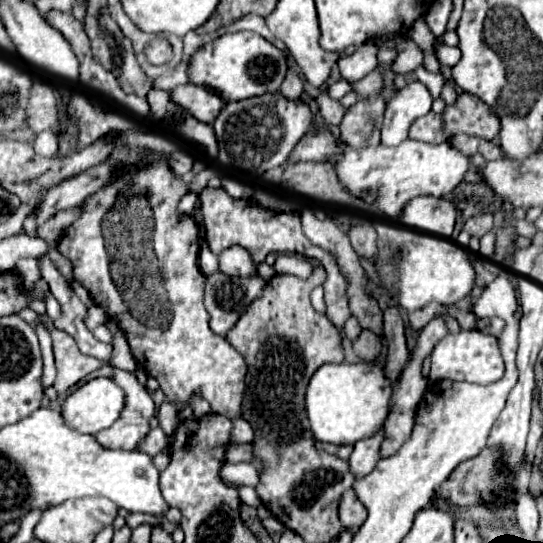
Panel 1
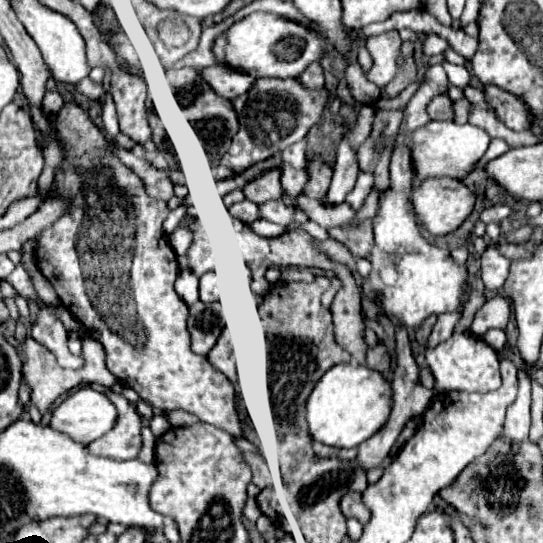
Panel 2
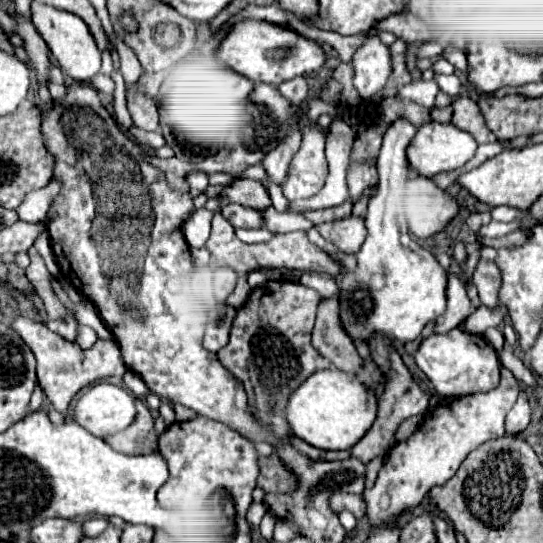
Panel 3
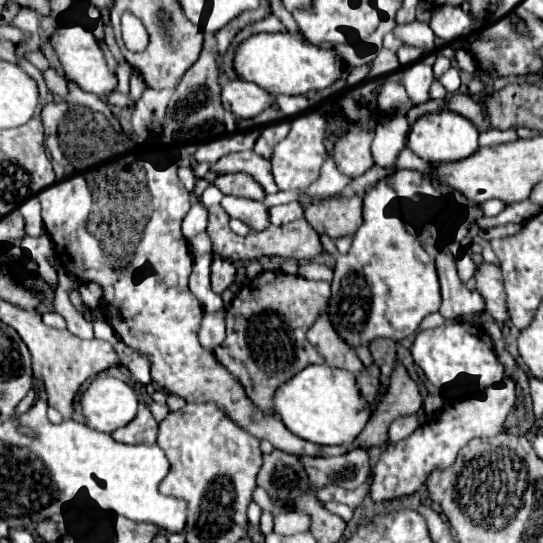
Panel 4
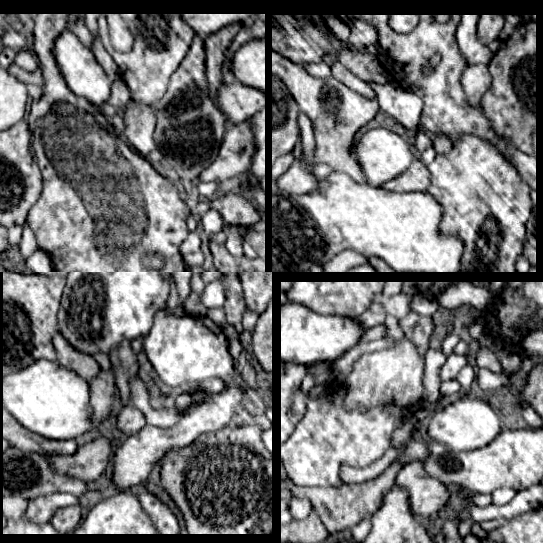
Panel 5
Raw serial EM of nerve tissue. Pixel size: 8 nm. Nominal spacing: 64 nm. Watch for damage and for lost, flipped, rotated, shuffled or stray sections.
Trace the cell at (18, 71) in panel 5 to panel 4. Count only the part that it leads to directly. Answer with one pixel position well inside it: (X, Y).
(56, 83)

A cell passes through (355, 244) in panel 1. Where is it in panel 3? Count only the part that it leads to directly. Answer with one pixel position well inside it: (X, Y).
(349, 234)

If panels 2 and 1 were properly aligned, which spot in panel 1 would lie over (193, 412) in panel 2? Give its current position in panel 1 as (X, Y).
(206, 398)

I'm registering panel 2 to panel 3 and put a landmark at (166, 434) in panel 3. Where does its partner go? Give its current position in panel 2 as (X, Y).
(158, 437)

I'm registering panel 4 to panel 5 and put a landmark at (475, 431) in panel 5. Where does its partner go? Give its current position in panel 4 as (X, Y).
(462, 140)

